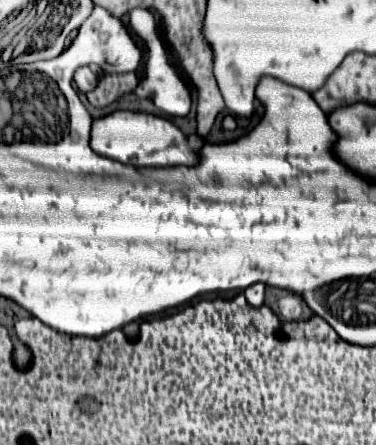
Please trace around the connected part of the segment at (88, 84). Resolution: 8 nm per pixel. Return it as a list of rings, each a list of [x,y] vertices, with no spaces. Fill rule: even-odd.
[[[89,66],[79,68],[74,74],[74,82],[77,85],[79,92],[87,93],[94,90],[98,83],[98,77],[89,70]]]

